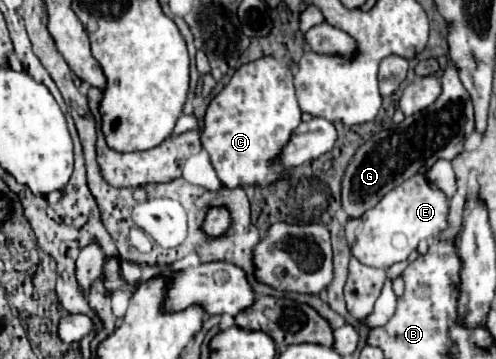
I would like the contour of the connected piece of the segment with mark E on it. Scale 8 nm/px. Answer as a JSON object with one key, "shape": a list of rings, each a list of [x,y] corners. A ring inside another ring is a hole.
{"shape":[[[418,173],[416,177],[404,181],[404,185],[396,187],[388,193],[376,209],[370,209],[360,217],[360,221],[346,223],[346,237],[352,255],[364,265],[390,269],[394,263],[408,259],[408,255],[418,247],[422,239],[430,239],[446,229],[448,215],[448,199],[442,191],[430,189],[426,173]]]}

